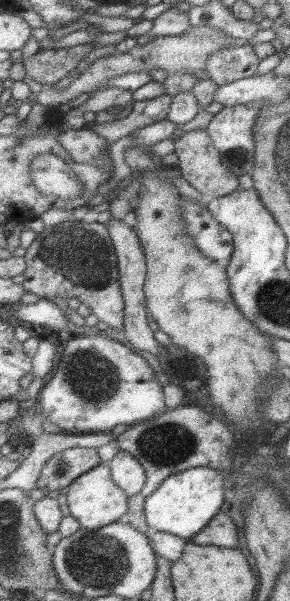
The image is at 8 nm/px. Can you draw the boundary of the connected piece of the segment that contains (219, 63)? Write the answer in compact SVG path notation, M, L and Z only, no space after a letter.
M252 45L222 49L208 57L206 70L218 86L256 75L260 60Z

